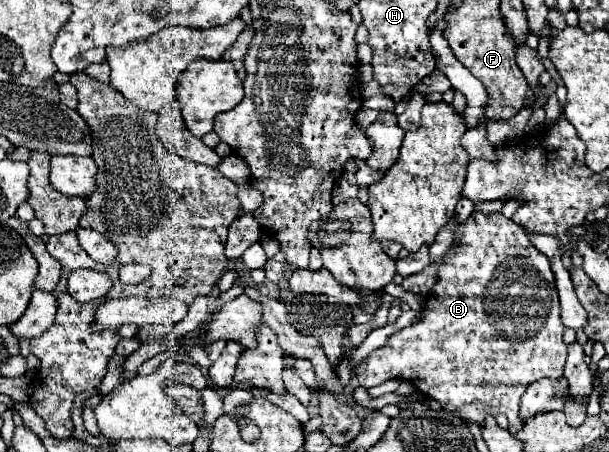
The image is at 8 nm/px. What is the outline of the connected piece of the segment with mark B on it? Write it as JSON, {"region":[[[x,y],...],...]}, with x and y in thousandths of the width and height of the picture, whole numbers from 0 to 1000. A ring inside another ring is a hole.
{"region":[[[777,465],[773,478],[757,500],[750,500],[744,540],[747,544],[734,558],[734,566],[727,571],[727,584],[721,584],[721,593],[718,593],[718,624],[714,624],[711,642],[704,646],[704,655],[698,664],[691,704],[681,717],[675,717],[675,721],[642,739],[629,770],[612,774],[603,792],[596,792],[586,805],[586,814],[583,814],[583,832],[586,832],[586,841],[589,841],[589,850],[596,858],[609,858],[609,854],[629,850],[629,845],[635,845],[642,836],[672,841],[691,872],[714,881],[731,907],[754,912],[764,929],[777,929],[783,938],[793,938],[793,929],[800,920],[829,916],[836,925],[836,951],[846,960],[846,956],[852,956],[859,947],[859,934],[852,929],[852,885],[856,885],[862,858],[872,845],[888,841],[888,836],[921,836],[924,832],[924,801],[898,801],[898,783],[901,788],[924,788],[924,748],[921,748],[924,743],[924,717],[918,708],[918,659],[915,659],[911,615],[908,615],[905,593],[901,593],[901,575],[878,544],[872,544],[872,535],[865,531],[862,509],[852,496],[846,496],[842,487],[829,482],[823,469],[787,469],[787,465]]]}

